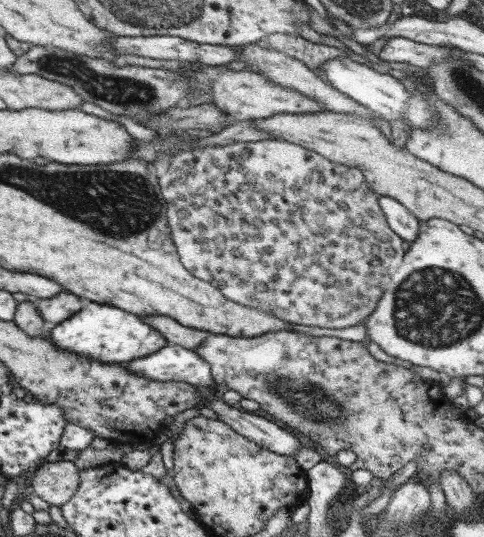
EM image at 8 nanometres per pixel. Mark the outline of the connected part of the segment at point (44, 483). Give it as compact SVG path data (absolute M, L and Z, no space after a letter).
M71 461L42 463L32 475L30 490L48 505L61 507L79 484L79 470Z

